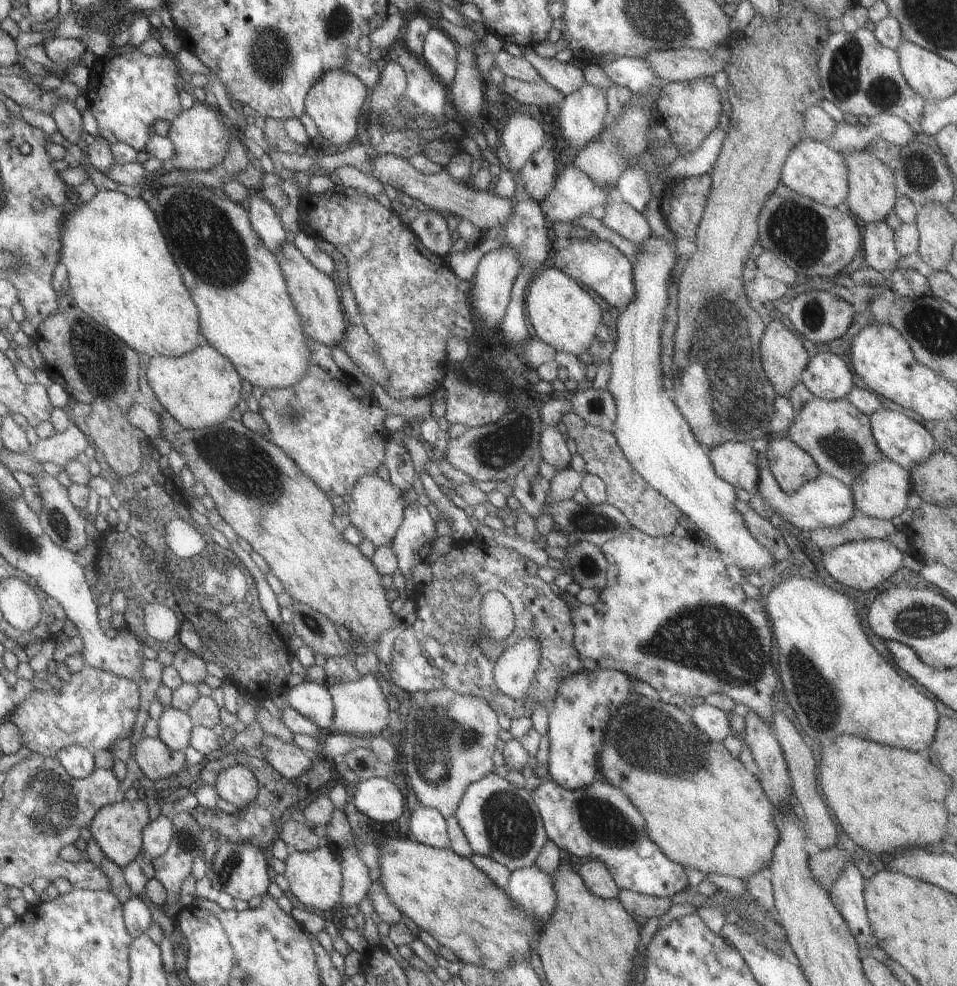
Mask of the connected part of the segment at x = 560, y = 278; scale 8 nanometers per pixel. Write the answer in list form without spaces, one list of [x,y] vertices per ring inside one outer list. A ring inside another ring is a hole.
[[[558,267],[541,268],[528,284],[524,308],[534,334],[556,351],[578,356],[587,351],[602,323],[602,311],[592,296],[577,281]]]

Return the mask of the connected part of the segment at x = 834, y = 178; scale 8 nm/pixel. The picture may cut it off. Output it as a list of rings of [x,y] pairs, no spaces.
[[[800,140],[788,154],[781,170],[781,182],[790,190],[811,198],[828,208],[842,204],[848,194],[848,169],[842,153],[827,143],[814,140]]]

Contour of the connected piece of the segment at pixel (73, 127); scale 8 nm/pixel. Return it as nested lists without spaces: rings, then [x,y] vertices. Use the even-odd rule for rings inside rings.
[[[58,98],[56,106],[52,108],[52,118],[56,122],[62,136],[71,144],[82,145],[82,118],[74,102],[68,102],[66,98]]]

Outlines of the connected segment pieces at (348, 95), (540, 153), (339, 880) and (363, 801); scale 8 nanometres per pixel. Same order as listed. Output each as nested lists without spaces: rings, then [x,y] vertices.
[[[330,70],[308,90],[305,98],[305,113],[318,126],[318,134],[330,144],[329,151],[338,150],[348,145],[358,134],[360,119],[365,115],[365,105],[370,90],[367,89],[356,74],[346,70]]]
[[[542,147],[536,150],[520,169],[520,182],[524,190],[539,202],[552,190],[558,173],[552,152]]]
[[[321,843],[318,848],[308,852],[298,852],[293,850],[290,856],[284,861],[286,870],[284,876],[288,880],[288,890],[294,894],[294,898],[304,904],[306,908],[312,910],[333,910],[340,905],[340,894],[342,894],[343,876],[342,864],[336,859],[325,843]]]
[[[372,777],[356,783],[356,792],[350,796],[354,806],[372,820],[392,822],[404,814],[404,796],[390,779]]]

